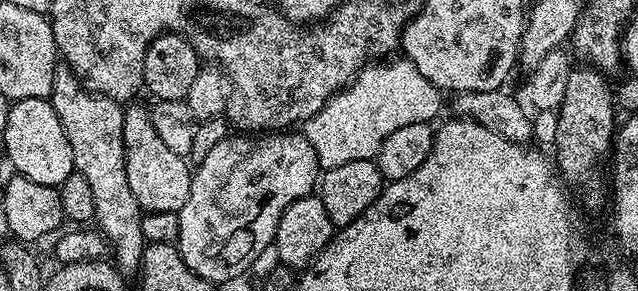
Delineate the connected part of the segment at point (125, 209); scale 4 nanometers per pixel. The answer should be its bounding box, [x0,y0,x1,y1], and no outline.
[51,62,147,274]

